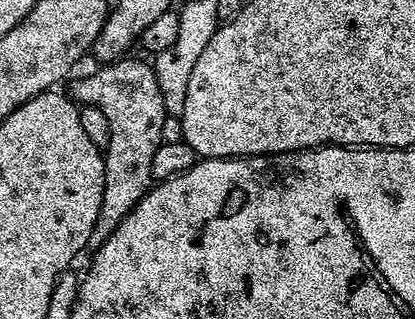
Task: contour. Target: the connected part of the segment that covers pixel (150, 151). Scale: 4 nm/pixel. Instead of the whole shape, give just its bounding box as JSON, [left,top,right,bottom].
[69,58,169,250]

